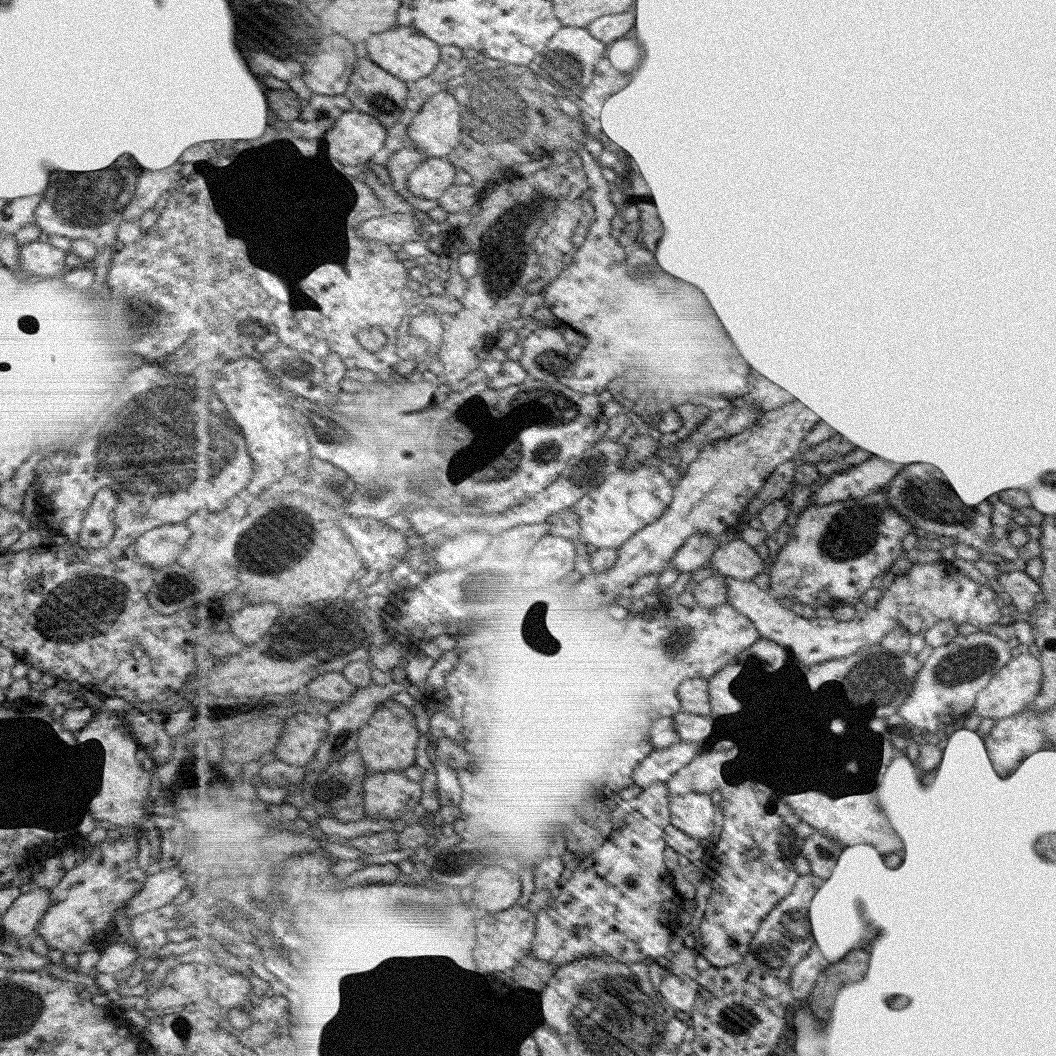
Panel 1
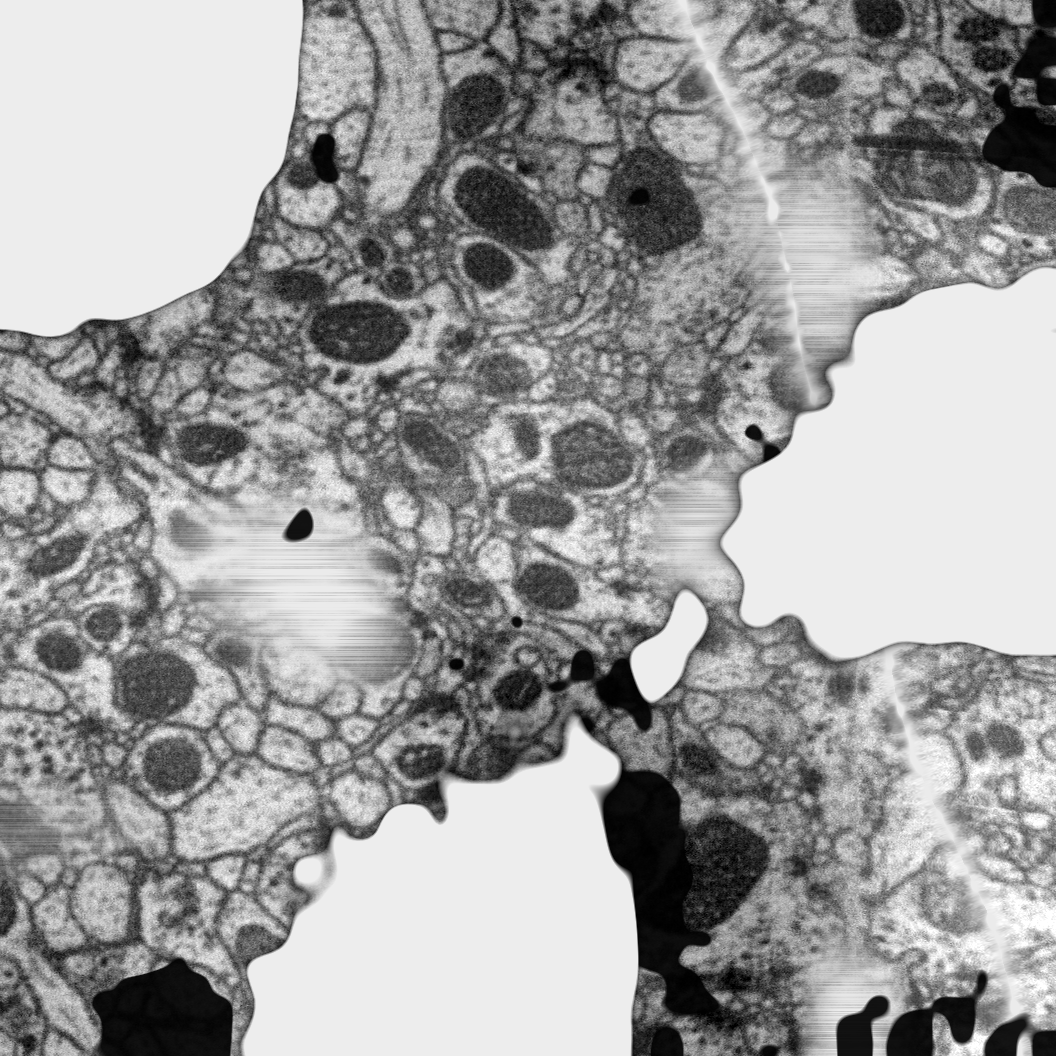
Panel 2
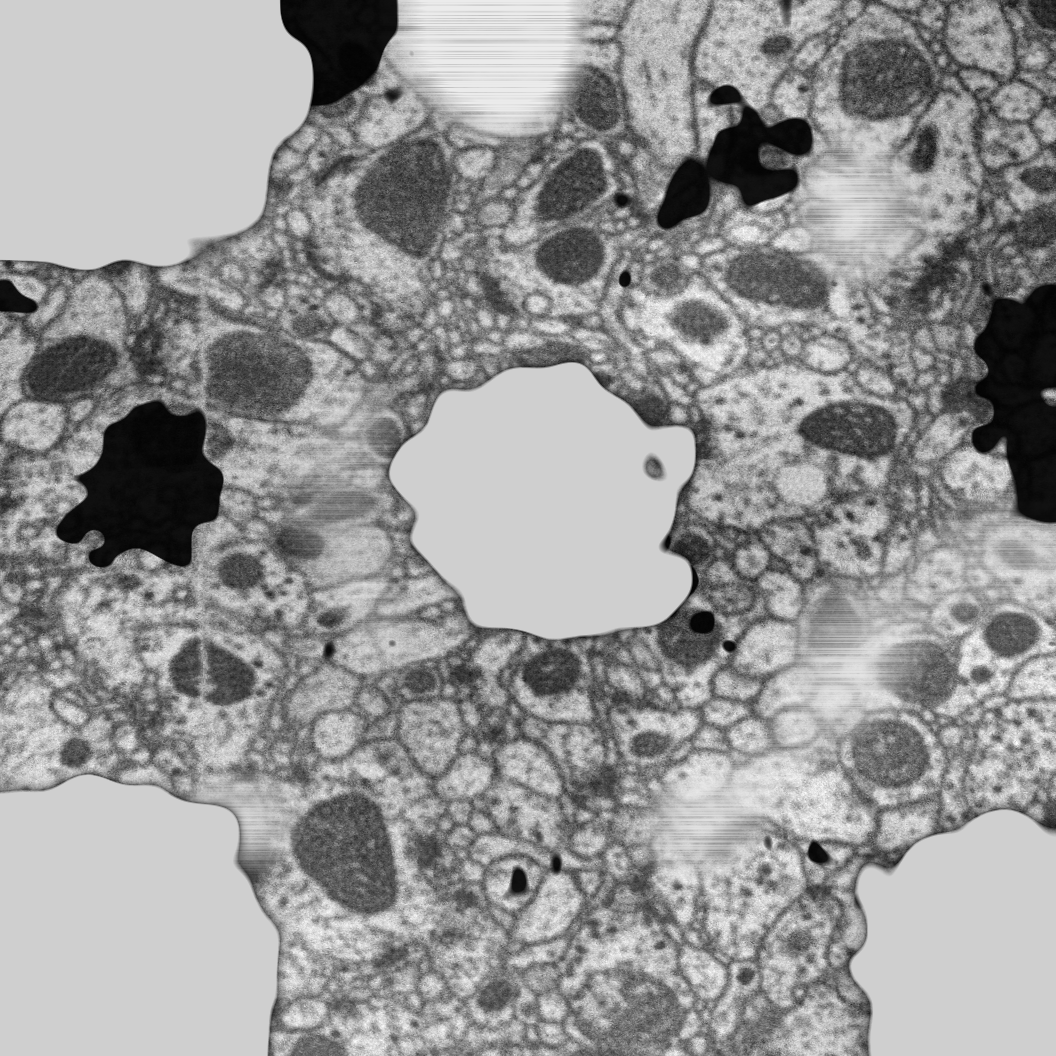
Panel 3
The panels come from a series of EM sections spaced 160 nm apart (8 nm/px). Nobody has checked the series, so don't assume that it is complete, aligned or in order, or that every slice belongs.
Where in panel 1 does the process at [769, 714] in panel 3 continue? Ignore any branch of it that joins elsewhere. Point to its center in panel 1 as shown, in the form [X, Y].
[695, 729]

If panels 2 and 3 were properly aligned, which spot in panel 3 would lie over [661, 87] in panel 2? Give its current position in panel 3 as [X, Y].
[398, 76]

